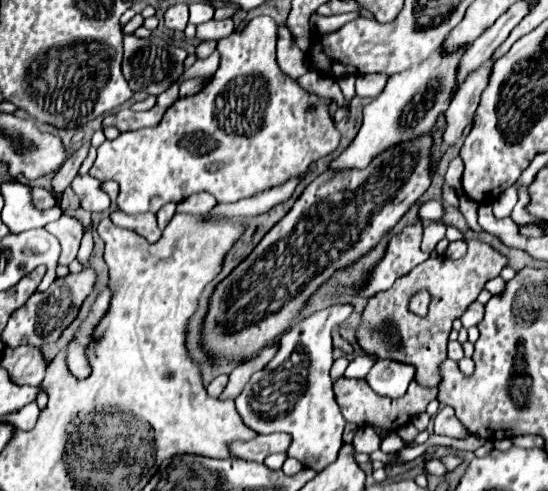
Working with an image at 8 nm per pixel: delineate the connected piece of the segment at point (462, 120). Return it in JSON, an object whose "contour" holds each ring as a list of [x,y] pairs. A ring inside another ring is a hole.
{"contour":[[[486,61],[480,69],[470,73],[470,77],[460,85],[456,97],[452,99],[452,105],[446,111],[448,127],[444,131],[444,143],[448,147],[452,147],[462,137],[462,131],[468,127],[468,123],[472,123],[474,111],[480,101],[480,93],[488,83],[490,69],[492,69],[492,61]]]}

